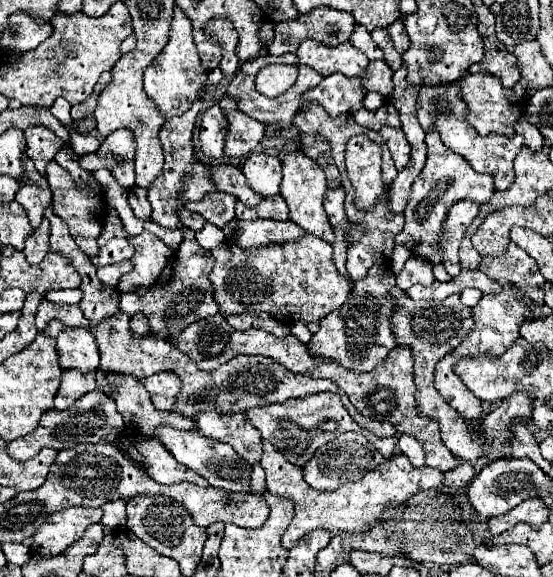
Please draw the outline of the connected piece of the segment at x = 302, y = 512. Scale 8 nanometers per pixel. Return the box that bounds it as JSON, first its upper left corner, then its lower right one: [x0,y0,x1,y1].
[260,443,444,549]

